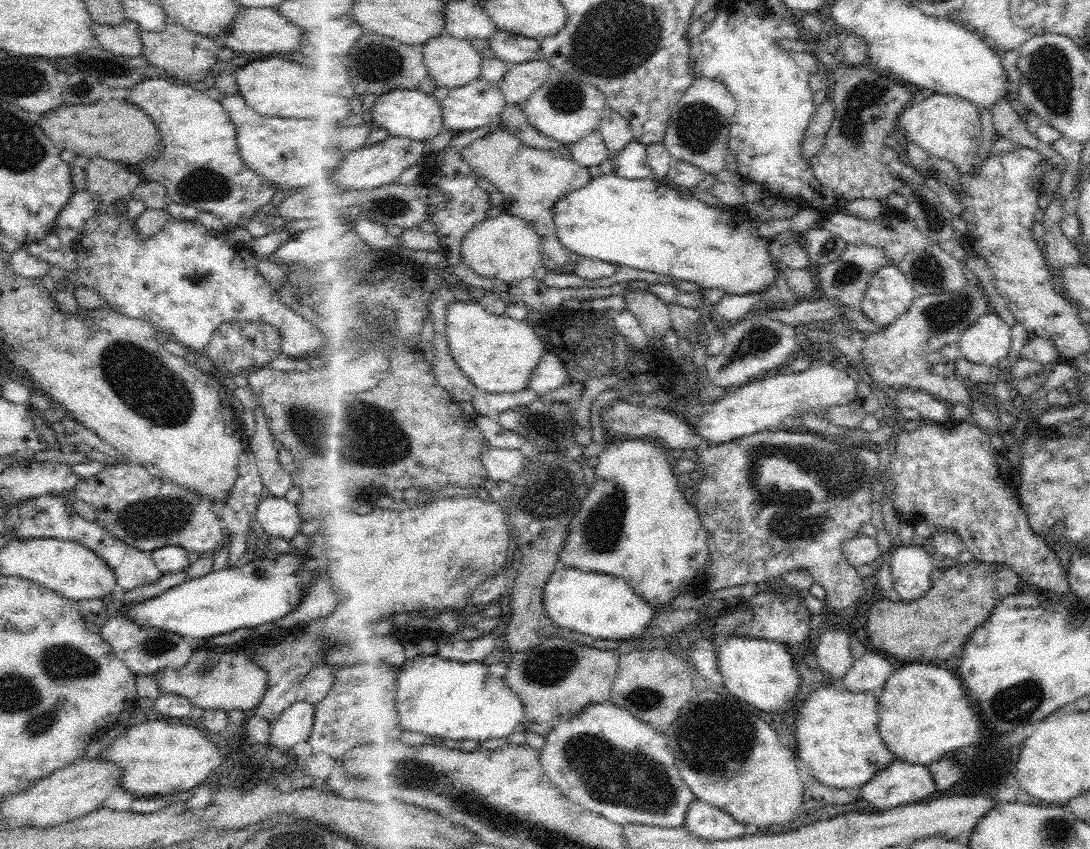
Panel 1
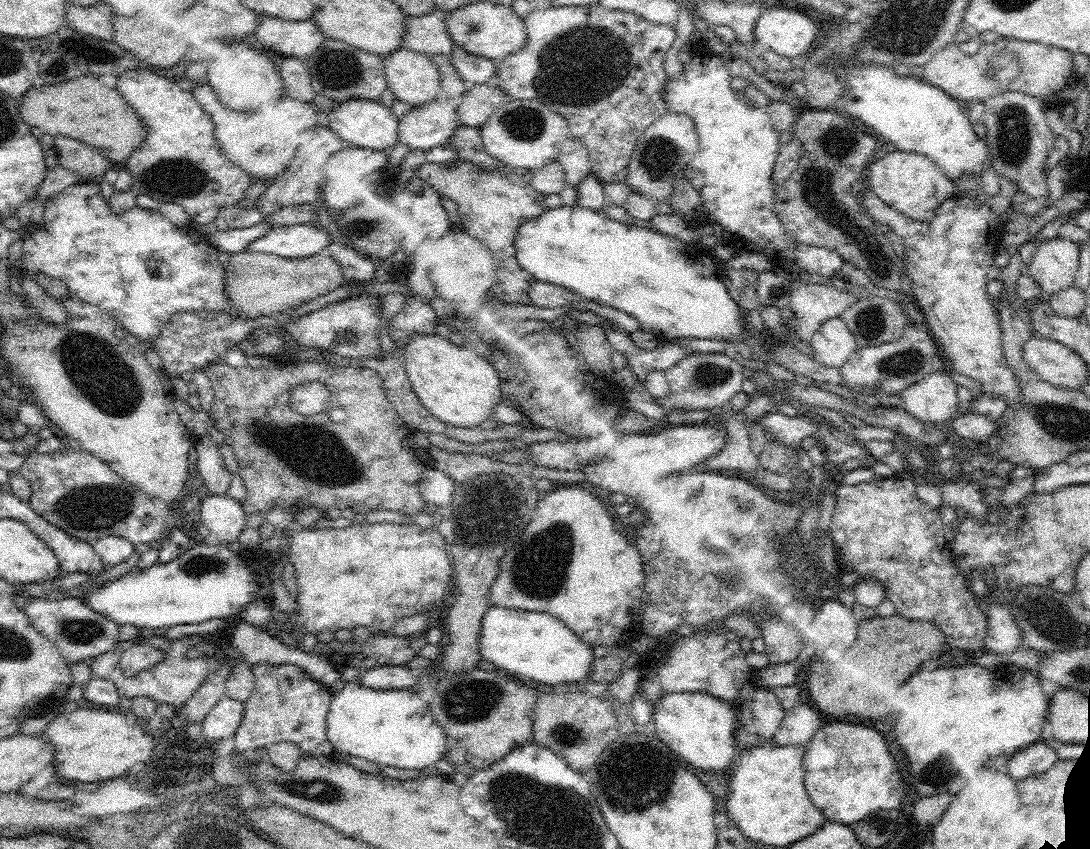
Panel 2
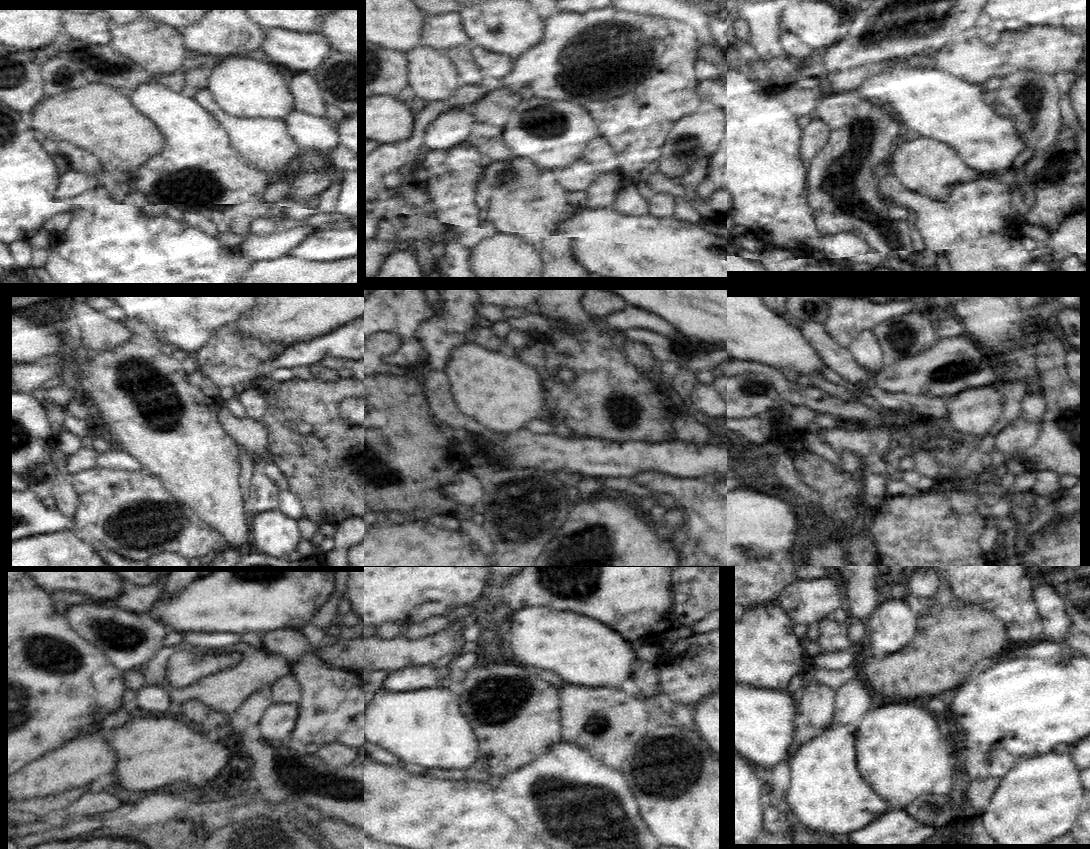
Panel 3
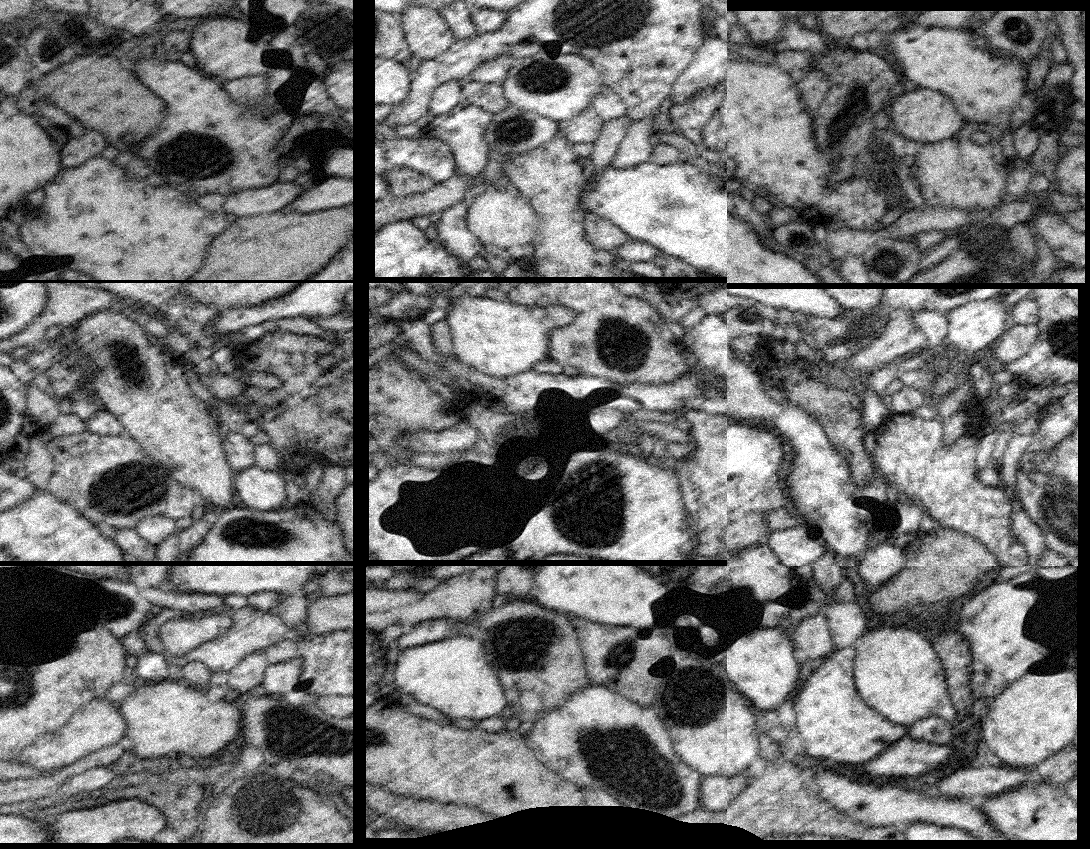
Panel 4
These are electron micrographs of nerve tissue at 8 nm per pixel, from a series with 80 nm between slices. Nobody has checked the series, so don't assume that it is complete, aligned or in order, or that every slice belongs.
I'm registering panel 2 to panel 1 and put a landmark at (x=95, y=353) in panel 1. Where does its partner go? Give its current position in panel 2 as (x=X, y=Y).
(x=49, y=336)

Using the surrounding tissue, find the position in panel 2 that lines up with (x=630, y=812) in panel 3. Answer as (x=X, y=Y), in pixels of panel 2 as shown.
(x=596, y=816)

